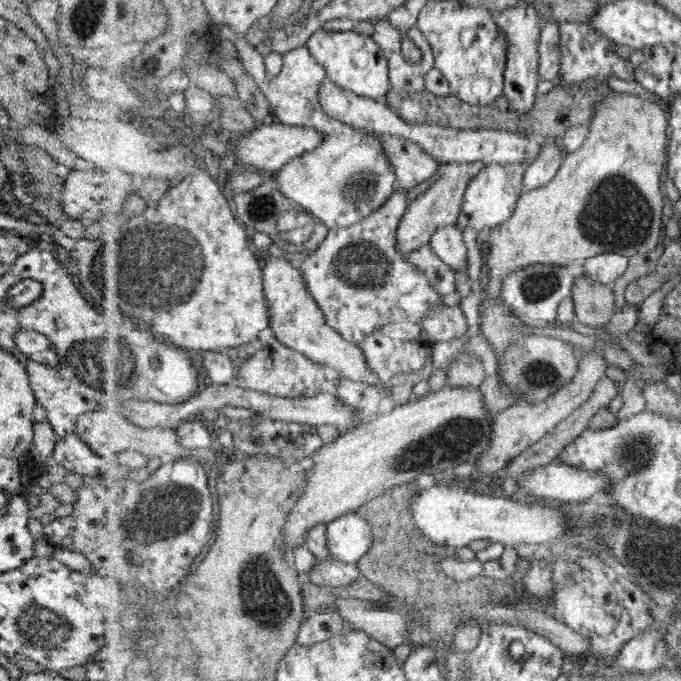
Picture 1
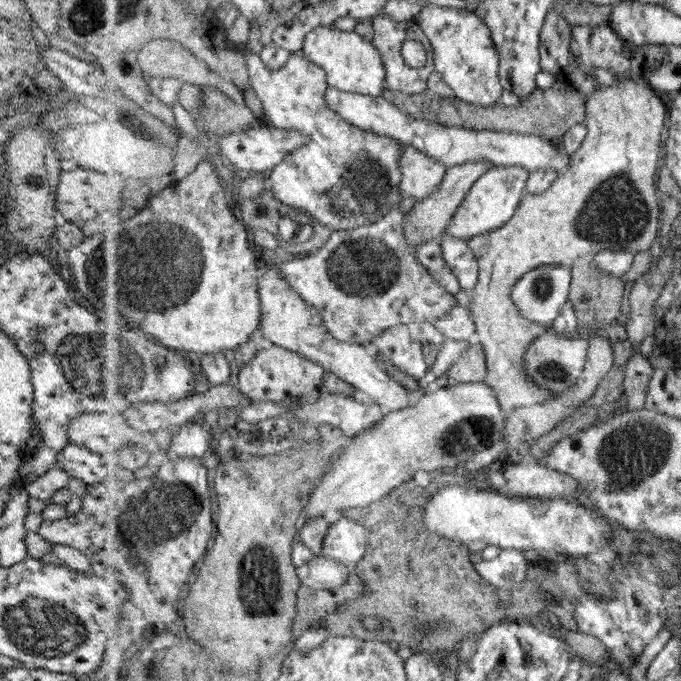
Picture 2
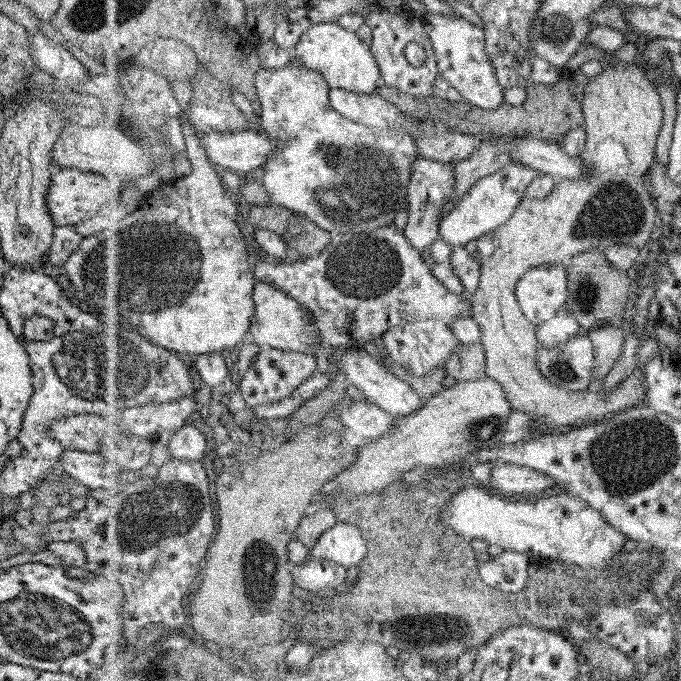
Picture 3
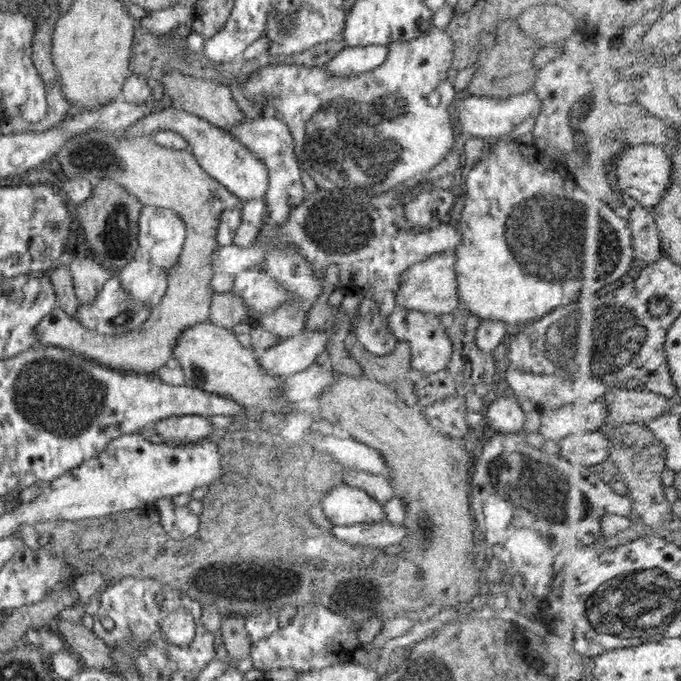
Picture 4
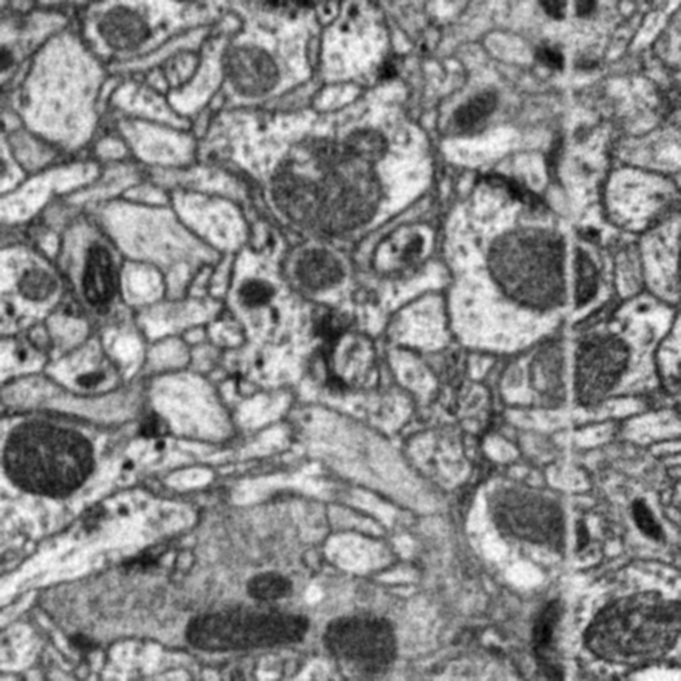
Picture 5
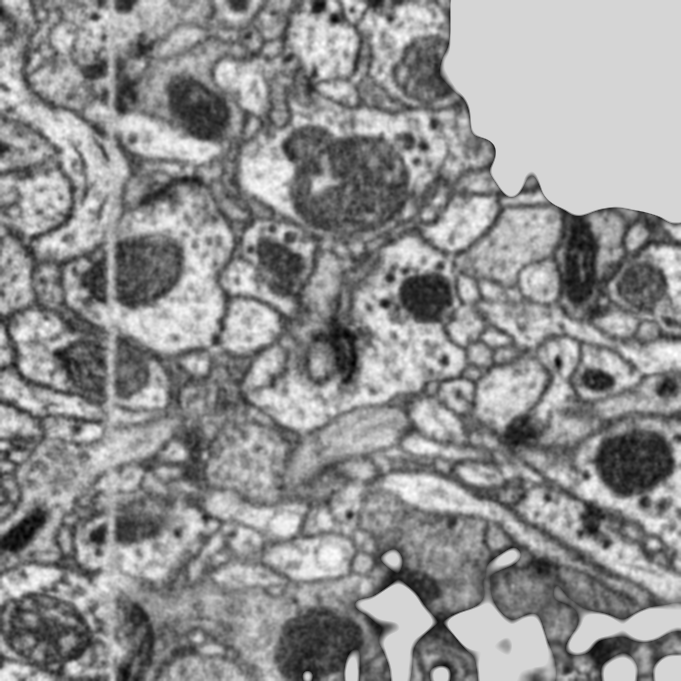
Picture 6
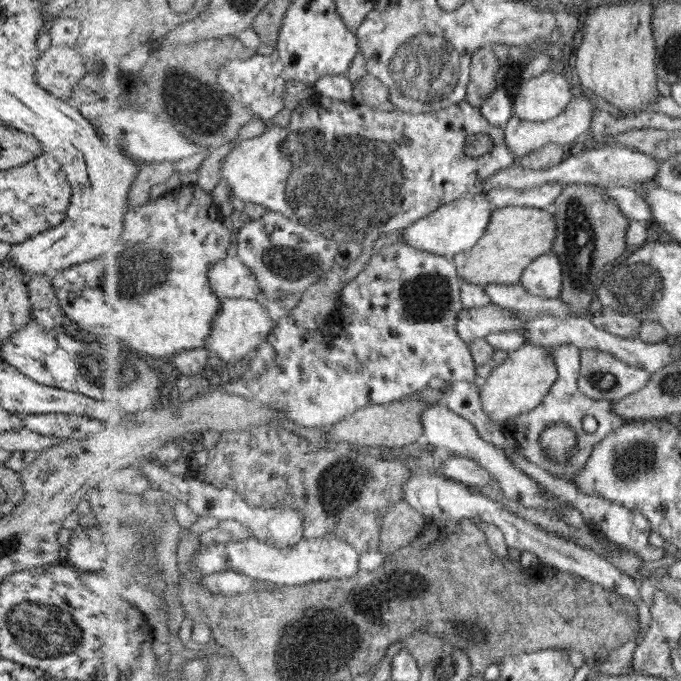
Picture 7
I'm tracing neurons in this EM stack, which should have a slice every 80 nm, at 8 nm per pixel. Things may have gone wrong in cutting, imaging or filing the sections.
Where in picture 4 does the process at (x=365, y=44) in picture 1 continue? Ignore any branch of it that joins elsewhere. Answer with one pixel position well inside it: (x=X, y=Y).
(x=389, y=10)

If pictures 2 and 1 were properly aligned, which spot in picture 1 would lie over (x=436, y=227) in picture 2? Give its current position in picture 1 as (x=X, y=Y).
(x=436, y=227)

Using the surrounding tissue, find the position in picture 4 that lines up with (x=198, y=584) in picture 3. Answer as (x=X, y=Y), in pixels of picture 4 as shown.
(x=484, y=551)

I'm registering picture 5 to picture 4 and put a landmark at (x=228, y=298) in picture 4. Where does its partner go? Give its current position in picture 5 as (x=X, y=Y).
(x=211, y=348)

